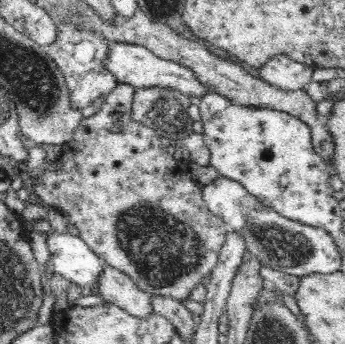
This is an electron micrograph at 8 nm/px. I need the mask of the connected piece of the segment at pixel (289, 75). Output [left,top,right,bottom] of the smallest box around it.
[256,55,314,91]

